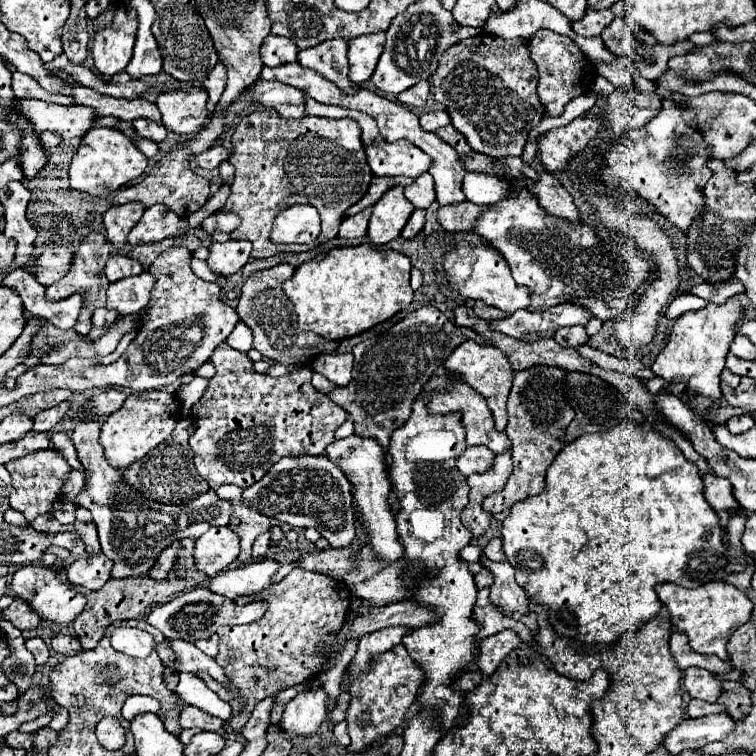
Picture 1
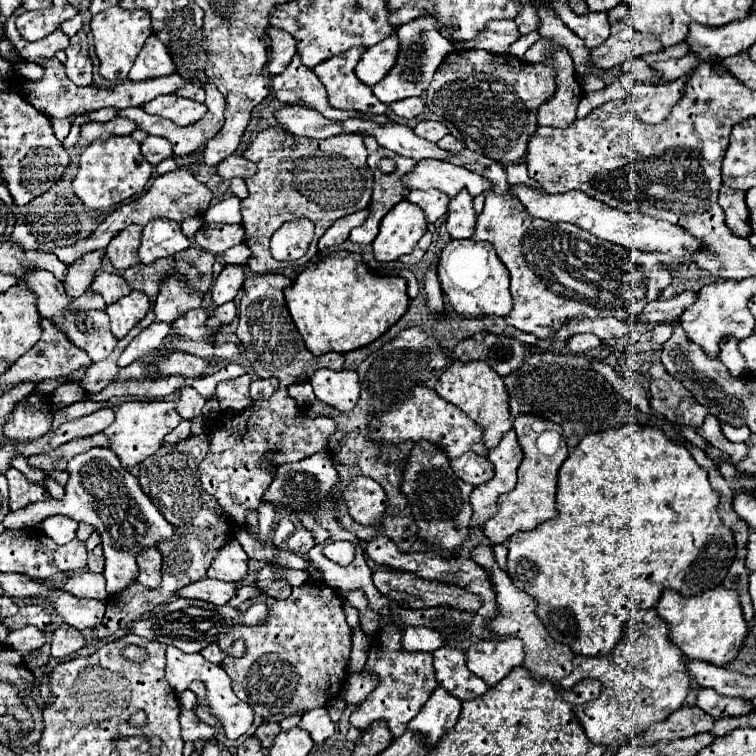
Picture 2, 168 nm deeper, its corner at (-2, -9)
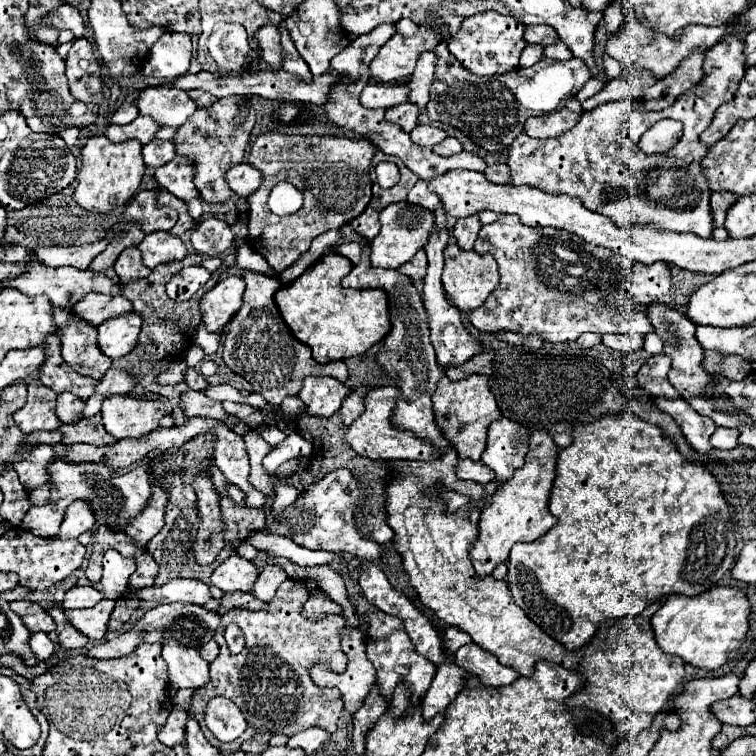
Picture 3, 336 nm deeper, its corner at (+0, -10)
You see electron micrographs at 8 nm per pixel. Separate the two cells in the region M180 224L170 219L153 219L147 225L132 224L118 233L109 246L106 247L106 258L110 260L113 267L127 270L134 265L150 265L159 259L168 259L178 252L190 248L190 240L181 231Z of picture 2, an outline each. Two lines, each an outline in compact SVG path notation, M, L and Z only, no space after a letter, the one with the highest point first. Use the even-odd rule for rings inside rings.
M161 218L144 225L138 249L141 264L150 265L159 259L172 258L190 248L190 240L181 229L177 222Z
M132 224L113 237L106 247L106 258L110 260L113 267L127 270L141 264L138 249L143 229L144 226Z

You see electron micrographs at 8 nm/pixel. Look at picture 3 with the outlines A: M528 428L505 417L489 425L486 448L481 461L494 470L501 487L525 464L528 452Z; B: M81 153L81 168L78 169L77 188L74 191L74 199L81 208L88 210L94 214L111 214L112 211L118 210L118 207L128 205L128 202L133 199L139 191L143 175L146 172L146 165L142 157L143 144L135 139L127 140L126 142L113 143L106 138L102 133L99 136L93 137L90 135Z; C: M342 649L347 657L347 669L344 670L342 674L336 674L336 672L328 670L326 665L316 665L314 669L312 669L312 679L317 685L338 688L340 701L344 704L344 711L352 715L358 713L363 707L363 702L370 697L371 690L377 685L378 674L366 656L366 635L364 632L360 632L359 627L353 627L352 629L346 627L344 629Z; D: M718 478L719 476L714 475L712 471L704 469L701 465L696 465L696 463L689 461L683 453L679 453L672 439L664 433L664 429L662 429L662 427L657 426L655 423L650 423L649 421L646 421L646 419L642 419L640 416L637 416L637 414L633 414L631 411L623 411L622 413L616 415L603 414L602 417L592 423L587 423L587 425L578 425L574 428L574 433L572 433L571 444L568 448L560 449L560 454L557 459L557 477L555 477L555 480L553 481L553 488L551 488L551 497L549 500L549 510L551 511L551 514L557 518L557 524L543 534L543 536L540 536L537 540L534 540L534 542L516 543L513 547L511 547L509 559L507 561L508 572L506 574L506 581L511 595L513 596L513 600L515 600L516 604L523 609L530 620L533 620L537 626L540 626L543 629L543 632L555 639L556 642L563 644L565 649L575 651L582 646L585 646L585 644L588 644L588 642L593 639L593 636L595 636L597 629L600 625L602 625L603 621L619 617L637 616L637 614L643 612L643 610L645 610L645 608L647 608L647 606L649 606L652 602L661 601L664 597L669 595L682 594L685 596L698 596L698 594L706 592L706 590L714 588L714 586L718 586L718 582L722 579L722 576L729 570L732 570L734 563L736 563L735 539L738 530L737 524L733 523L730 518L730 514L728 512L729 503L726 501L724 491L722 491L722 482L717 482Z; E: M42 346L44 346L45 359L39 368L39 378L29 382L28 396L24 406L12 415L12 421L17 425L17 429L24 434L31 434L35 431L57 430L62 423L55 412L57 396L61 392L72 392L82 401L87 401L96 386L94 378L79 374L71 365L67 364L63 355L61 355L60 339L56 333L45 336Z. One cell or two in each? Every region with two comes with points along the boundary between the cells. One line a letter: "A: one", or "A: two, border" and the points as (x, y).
A: one
B: one
C: one
D: one
E: two, border (38, 380), (48, 386), (58, 394)

